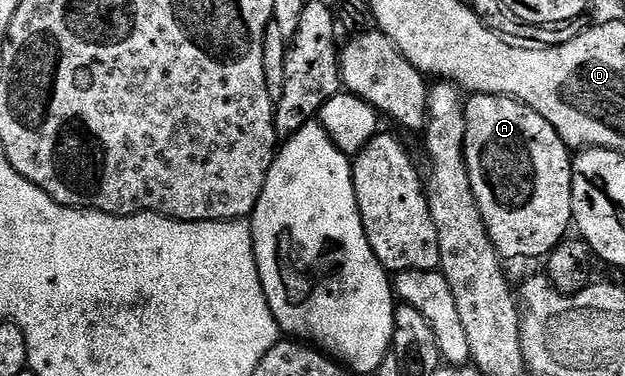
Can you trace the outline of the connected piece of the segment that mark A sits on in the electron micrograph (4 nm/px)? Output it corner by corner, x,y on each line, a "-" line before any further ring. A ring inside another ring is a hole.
472,95
466,101
465,142
463,157
469,170
469,182
481,210
481,218
489,230
489,238
508,261
522,256
546,257
568,235
571,219
571,161
572,153
557,130
520,100
508,96

